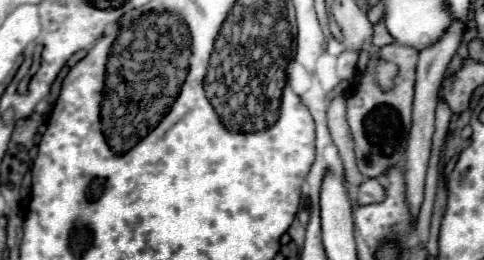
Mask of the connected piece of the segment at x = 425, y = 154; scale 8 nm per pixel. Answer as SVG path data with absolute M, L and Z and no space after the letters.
M454 20L450 28L444 32L444 36L434 42L432 46L424 48L418 56L418 66L416 66L416 92L414 92L414 110L412 110L412 130L410 130L410 142L408 142L408 152L406 152L406 186L408 186L408 204L414 216L418 216L420 204L422 204L422 194L424 194L424 178L426 178L426 168L428 168L428 158L430 158L430 148L432 148L432 134L434 134L434 110L438 104L438 90L440 84L446 76L446 68L456 54L456 50L462 44L462 34L464 34L466 24L462 20Z

